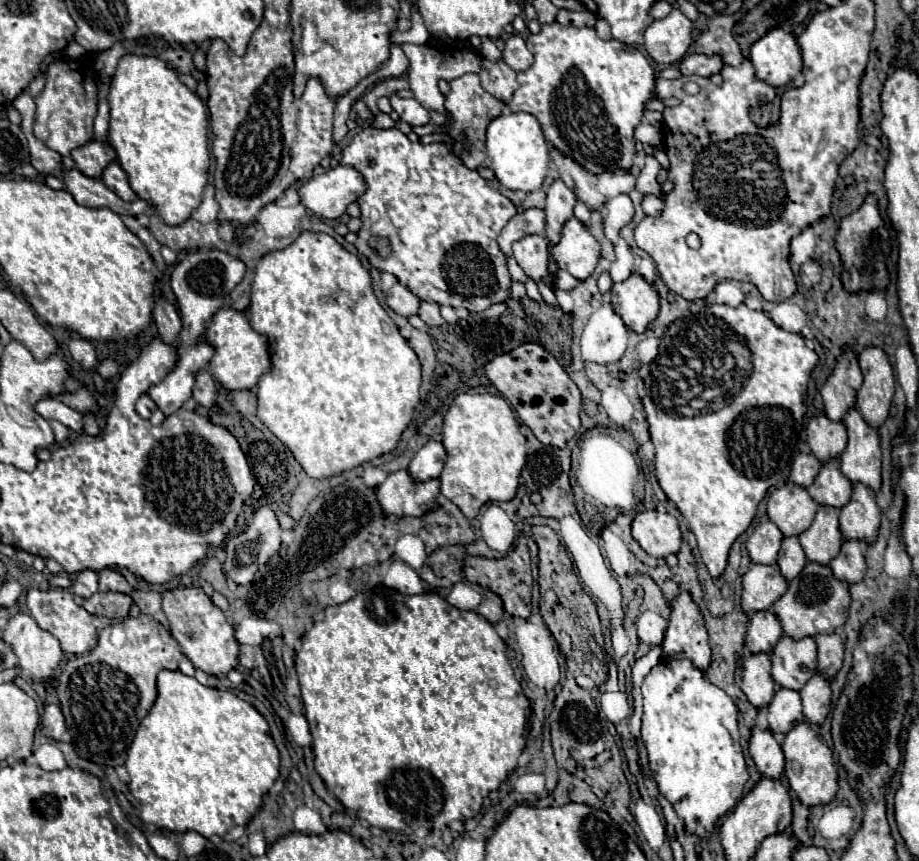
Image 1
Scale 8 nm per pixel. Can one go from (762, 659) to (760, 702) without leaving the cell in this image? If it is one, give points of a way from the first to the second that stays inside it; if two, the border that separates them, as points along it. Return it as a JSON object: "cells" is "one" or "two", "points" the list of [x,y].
{"cells":"one","points":[[751,681]]}

